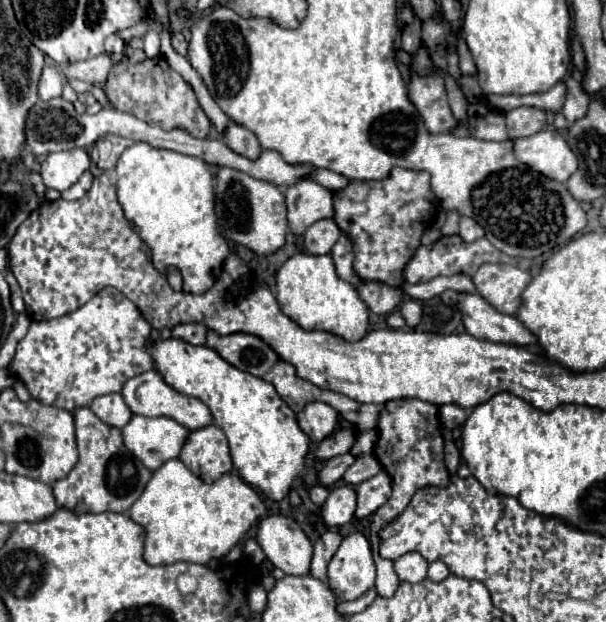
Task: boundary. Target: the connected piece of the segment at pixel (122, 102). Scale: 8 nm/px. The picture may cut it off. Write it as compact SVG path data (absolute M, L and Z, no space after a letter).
M161 56L137 64L129 60L117 62L109 72L105 92L115 110L129 112L149 126L159 126L163 130L181 128L193 134L193 138L207 138L211 130L211 122L201 110L193 88L175 70L171 70Z

